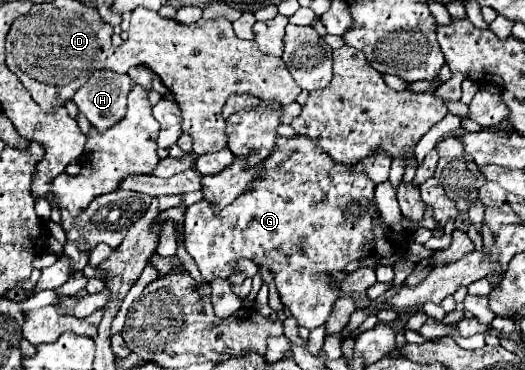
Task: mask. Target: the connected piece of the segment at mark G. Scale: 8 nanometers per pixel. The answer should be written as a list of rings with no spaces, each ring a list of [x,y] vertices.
[[[278,137],[270,157],[262,161],[260,177],[254,177],[252,187],[242,193],[224,213],[214,215],[212,205],[200,201],[186,209],[184,235],[186,235],[186,251],[198,265],[204,281],[214,281],[218,277],[228,277],[236,265],[236,259],[250,259],[258,267],[270,269],[274,273],[276,289],[280,293],[282,303],[290,309],[292,317],[300,327],[314,329],[324,325],[330,315],[334,301],[340,297],[340,291],[334,291],[330,283],[332,271],[344,269],[350,261],[362,259],[376,249],[374,235],[374,217],[378,217],[374,187],[376,183],[366,175],[366,171],[358,165],[344,165],[328,157],[324,149],[314,145],[308,137]]]

